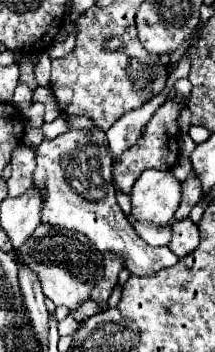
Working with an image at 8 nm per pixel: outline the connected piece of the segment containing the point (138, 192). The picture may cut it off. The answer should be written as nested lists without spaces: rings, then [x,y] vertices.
[[[143,171],[131,191],[131,217],[165,227],[181,201],[181,183],[171,171]]]

